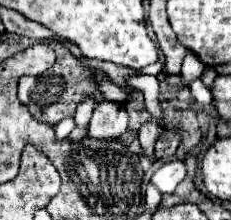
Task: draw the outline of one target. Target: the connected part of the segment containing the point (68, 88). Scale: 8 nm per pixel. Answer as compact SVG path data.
M50 39L46 41L50 47L54 47L56 51L56 63L40 77L22 77L20 79L20 87L18 87L18 99L28 107L28 111L32 113L32 117L40 123L48 123L48 125L56 125L58 121L66 119L66 117L74 117L76 113L76 107L92 97L96 99L96 103L102 103L102 95L96 93L96 83L92 83L88 79L90 73L86 71L102 71L110 83L118 83L122 87L122 91L126 91L126 95L130 95L130 99L134 99L136 95L136 89L128 85L128 77L134 77L134 75L140 75L138 69L132 69L132 67L118 67L116 63L102 63L102 61L94 61L94 59L86 59L86 57L74 57L70 53L70 49L64 47L64 43L56 41L56 39Z

